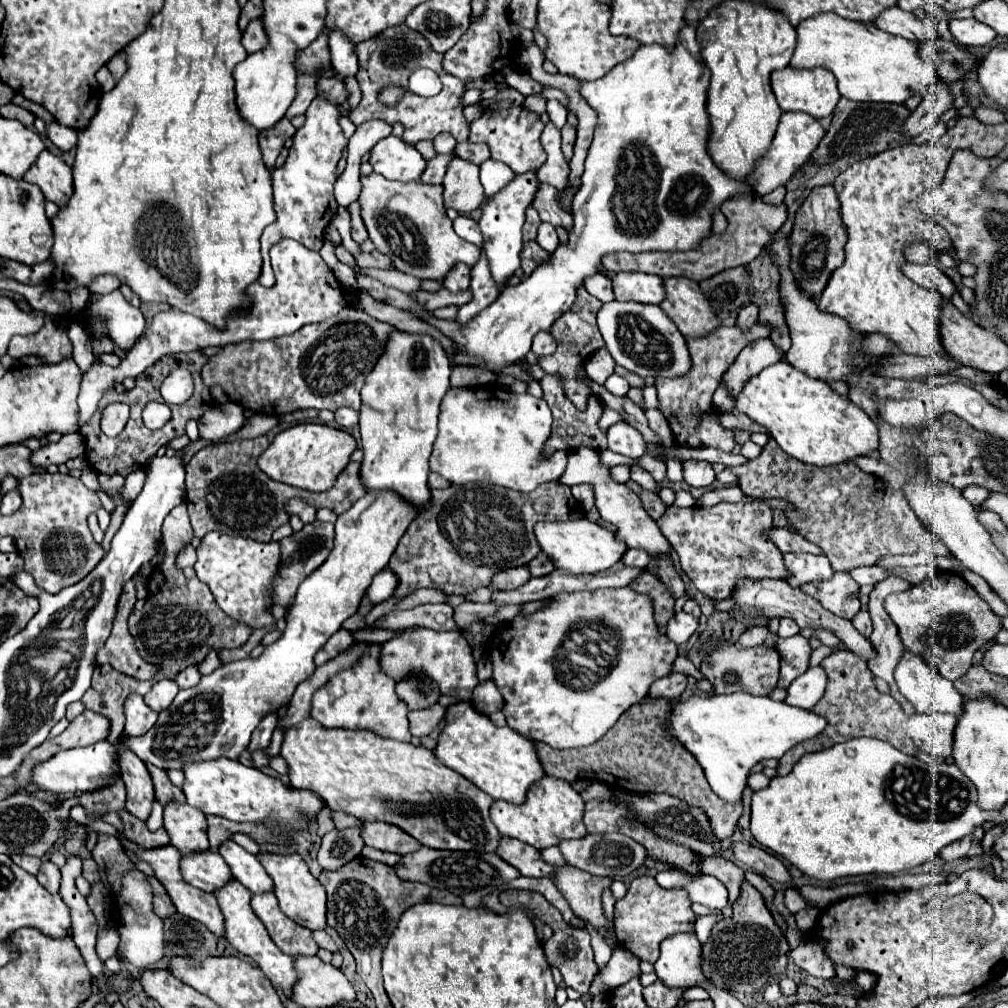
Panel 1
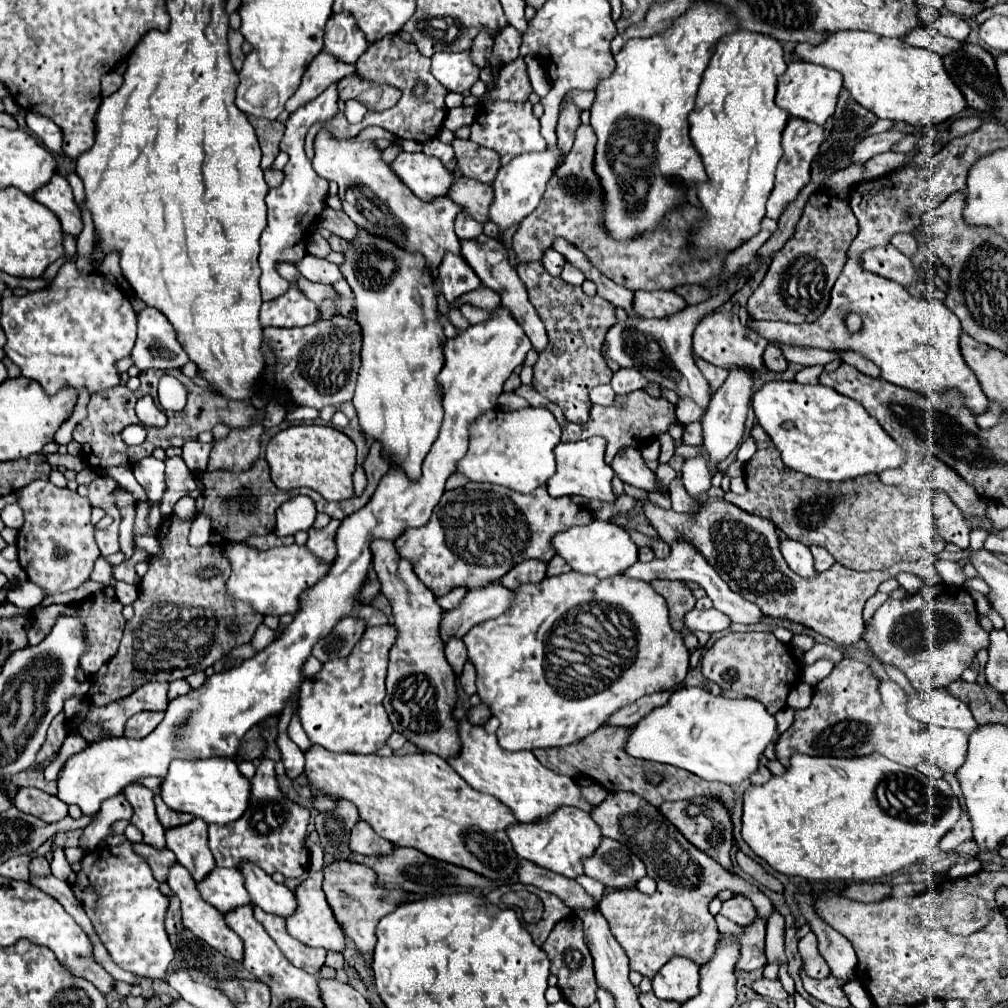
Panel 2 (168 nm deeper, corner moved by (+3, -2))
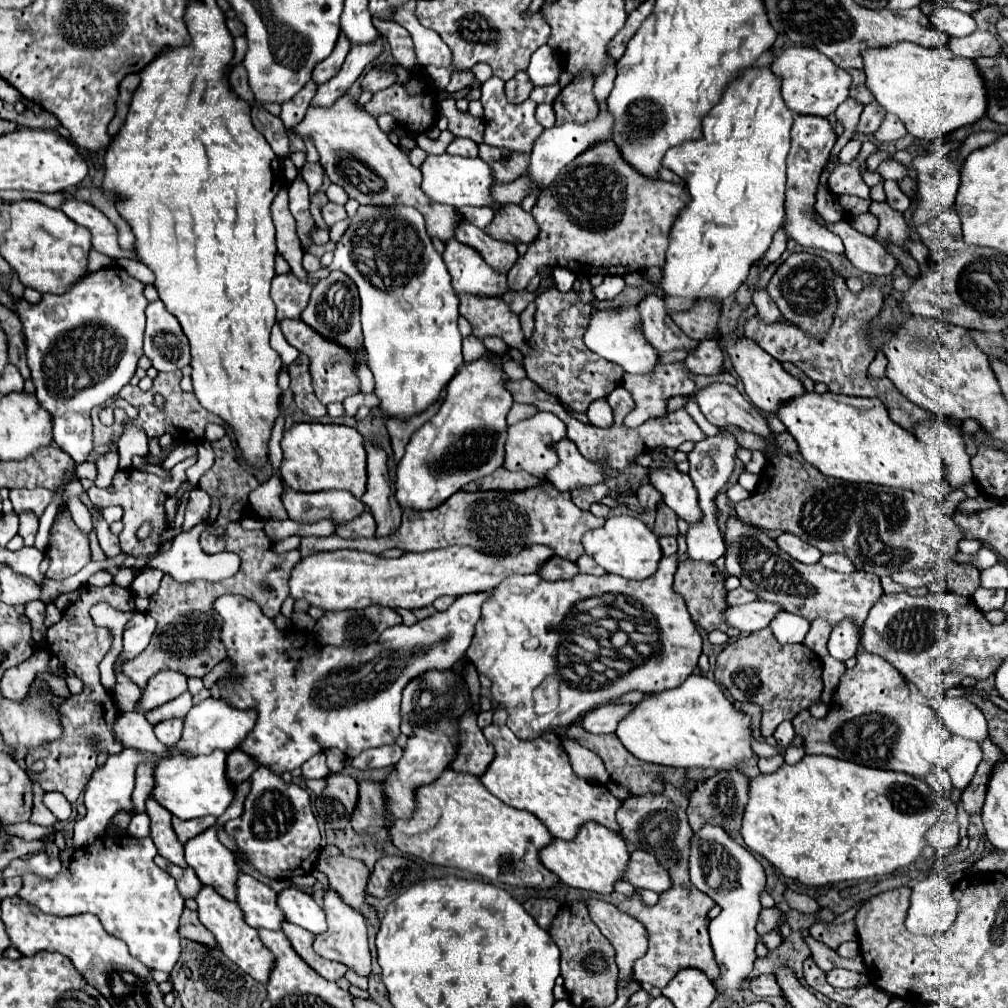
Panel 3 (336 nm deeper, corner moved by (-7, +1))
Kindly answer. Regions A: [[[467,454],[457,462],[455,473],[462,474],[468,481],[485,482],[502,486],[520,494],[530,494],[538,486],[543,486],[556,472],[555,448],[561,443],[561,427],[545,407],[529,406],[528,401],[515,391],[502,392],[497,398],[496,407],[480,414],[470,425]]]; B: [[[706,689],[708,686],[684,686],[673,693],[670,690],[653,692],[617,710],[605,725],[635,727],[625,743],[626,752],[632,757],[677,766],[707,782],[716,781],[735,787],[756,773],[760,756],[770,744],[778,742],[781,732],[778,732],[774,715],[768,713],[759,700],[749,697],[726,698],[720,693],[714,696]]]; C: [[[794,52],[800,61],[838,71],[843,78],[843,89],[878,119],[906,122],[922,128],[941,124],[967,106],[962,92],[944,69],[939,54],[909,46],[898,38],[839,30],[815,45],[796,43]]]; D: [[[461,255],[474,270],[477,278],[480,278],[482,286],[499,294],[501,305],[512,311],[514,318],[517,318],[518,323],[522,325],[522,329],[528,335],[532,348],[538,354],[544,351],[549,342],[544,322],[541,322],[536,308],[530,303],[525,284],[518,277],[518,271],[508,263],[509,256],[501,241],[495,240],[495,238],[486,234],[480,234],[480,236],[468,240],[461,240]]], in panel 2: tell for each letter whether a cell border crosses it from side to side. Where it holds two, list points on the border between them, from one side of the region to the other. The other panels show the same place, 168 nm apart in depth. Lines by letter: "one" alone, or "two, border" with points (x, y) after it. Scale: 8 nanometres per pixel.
A: two, border (497, 405), (509, 410), (528, 405)
B: two, border (673, 693), (665, 703), (644, 715), (635, 726)
C: one
D: one

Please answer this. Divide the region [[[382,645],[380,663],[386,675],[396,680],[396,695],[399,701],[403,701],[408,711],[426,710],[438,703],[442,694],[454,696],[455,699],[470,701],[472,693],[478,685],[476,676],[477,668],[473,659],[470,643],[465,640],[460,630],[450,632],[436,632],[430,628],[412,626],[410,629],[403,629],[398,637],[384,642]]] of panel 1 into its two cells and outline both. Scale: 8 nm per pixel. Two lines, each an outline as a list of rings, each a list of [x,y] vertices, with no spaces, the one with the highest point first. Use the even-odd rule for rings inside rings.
[[[412,626],[410,629],[403,629],[398,637],[381,645],[380,663],[386,675],[393,680],[403,680],[410,673],[424,673],[436,682],[442,694],[462,701],[470,701],[472,698],[478,685],[477,668],[470,643],[463,637],[462,631],[436,632],[430,628]]]
[[[410,673],[403,680],[396,681],[396,695],[399,701],[403,701],[408,711],[426,710],[438,703],[439,697],[442,695],[441,689],[429,676],[424,673]]]

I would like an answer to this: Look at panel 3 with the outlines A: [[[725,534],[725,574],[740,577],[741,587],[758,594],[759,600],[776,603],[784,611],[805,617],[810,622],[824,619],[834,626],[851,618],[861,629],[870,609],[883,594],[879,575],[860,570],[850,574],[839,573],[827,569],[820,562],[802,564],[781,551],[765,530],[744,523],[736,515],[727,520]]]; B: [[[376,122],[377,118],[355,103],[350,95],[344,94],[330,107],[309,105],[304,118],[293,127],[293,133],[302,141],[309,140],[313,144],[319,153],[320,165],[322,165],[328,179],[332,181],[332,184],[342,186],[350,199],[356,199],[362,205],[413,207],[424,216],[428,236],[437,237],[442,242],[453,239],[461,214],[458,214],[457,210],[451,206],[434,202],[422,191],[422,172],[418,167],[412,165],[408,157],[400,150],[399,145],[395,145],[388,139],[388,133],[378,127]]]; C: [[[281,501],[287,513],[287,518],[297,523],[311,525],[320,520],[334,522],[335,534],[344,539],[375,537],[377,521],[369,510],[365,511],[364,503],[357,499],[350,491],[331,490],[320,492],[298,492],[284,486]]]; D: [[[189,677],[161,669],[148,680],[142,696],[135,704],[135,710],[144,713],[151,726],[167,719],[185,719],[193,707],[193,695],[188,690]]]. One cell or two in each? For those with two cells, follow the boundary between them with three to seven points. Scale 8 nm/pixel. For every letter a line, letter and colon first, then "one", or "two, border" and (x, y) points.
A: one
B: one
C: two, border (364, 509), (355, 517), (335, 528)
D: two, border (186, 691), (160, 706), (143, 712)

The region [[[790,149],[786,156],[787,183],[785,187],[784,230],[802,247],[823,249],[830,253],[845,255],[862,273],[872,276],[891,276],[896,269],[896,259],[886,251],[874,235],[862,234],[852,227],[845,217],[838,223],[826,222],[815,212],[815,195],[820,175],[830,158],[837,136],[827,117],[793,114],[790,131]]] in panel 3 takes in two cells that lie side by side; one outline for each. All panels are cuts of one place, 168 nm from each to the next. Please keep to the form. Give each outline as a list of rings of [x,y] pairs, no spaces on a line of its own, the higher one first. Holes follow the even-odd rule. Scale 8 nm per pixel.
[[[793,114],[790,131],[790,149],[786,156],[787,183],[785,187],[784,230],[802,247],[823,249],[830,253],[845,255],[845,245],[835,233],[831,233],[823,224],[817,223],[815,213],[815,195],[820,175],[830,158],[837,136],[827,117]]]
[[[813,213],[817,223],[823,224],[831,233],[838,235],[845,245],[845,256],[862,273],[872,276],[891,276],[896,269],[896,259],[886,251],[874,235],[862,234],[852,227],[850,219],[845,217],[838,223],[826,222],[820,215]]]

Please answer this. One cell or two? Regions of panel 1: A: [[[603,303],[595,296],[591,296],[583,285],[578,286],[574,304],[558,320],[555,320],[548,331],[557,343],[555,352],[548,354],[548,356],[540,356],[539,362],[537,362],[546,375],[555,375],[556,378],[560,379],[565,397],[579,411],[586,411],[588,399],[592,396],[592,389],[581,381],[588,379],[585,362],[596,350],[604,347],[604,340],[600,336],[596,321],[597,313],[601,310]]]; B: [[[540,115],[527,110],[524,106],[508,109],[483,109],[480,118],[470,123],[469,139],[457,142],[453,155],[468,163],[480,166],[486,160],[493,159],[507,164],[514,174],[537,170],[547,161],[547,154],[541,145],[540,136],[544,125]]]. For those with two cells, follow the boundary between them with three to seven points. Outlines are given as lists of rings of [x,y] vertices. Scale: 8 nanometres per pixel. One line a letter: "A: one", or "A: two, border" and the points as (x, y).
A: one
B: two, border (468, 140), (483, 142), (489, 148), (491, 158)

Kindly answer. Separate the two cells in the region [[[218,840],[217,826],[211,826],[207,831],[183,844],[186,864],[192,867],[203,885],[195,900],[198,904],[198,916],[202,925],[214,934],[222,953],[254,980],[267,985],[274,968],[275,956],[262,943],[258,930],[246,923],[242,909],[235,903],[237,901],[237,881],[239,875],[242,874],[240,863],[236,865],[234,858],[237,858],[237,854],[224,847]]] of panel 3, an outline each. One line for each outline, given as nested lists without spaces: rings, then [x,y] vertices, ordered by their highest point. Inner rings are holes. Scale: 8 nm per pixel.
[[[217,826],[196,835],[183,844],[185,860],[192,867],[203,886],[213,887],[224,899],[237,901],[237,881],[240,863],[236,865],[237,854],[218,841]]]
[[[207,886],[200,888],[195,901],[198,904],[197,913],[202,925],[214,934],[222,953],[254,980],[267,985],[271,971],[274,968],[275,956],[262,943],[258,930],[246,923],[242,909],[237,903],[224,899],[222,895],[218,895],[217,891],[214,891],[213,887]]]

